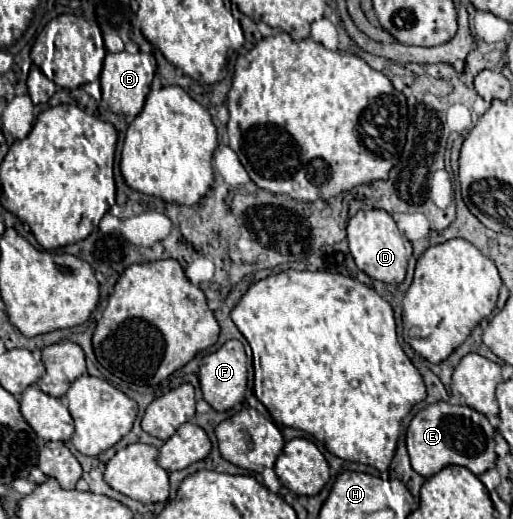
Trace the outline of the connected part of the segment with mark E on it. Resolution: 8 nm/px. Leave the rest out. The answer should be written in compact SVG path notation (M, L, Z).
M428 405L426 409L414 415L406 431L406 445L412 469L422 477L430 477L448 465L460 465L470 469L474 475L480 475L496 463L494 433L496 429L490 425L490 421L482 413L470 409L468 405Z

